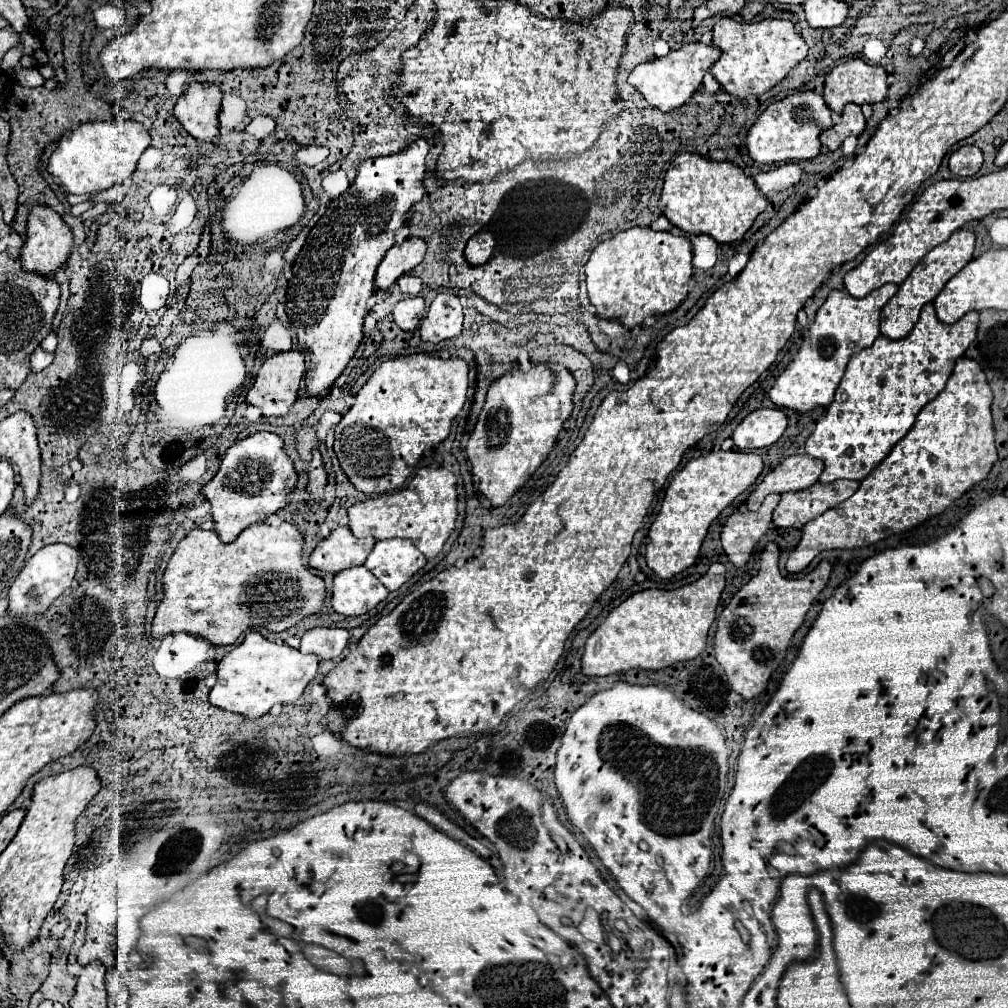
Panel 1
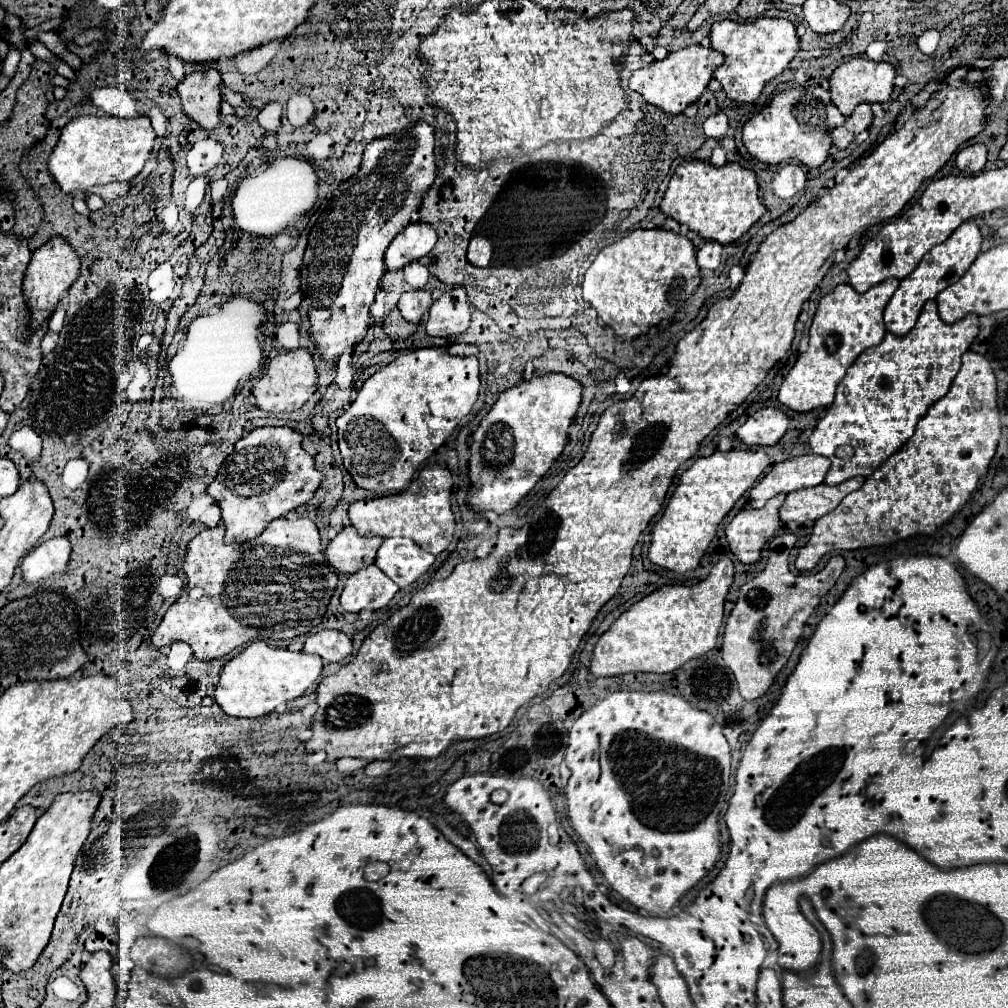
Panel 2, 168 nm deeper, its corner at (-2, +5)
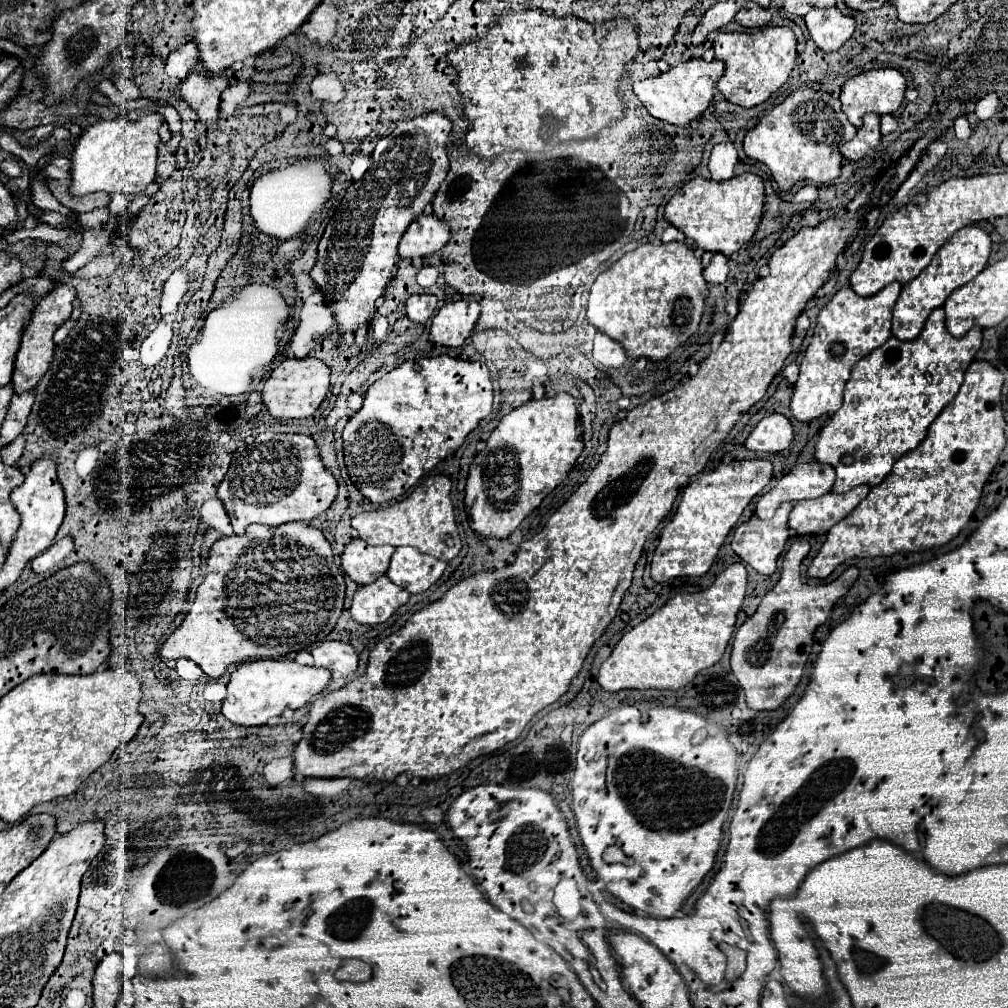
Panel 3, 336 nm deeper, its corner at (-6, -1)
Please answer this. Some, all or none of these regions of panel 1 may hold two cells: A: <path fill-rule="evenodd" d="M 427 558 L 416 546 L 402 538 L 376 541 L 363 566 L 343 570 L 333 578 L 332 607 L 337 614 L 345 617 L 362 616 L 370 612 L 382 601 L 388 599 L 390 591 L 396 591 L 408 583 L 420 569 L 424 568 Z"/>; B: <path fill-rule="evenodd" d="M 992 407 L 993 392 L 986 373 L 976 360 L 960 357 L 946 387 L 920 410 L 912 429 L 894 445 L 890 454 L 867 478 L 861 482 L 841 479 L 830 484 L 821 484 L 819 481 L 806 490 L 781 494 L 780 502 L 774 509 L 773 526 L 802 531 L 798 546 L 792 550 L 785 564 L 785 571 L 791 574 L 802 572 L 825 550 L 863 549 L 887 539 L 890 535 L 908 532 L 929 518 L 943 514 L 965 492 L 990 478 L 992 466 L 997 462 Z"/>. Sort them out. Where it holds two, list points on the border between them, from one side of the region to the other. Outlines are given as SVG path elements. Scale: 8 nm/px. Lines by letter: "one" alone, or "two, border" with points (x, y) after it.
A: two, border (365, 565), (376, 578), (389, 591)
B: two, border (860, 482), (857, 490), (849, 497), (811, 519), (802, 529)

